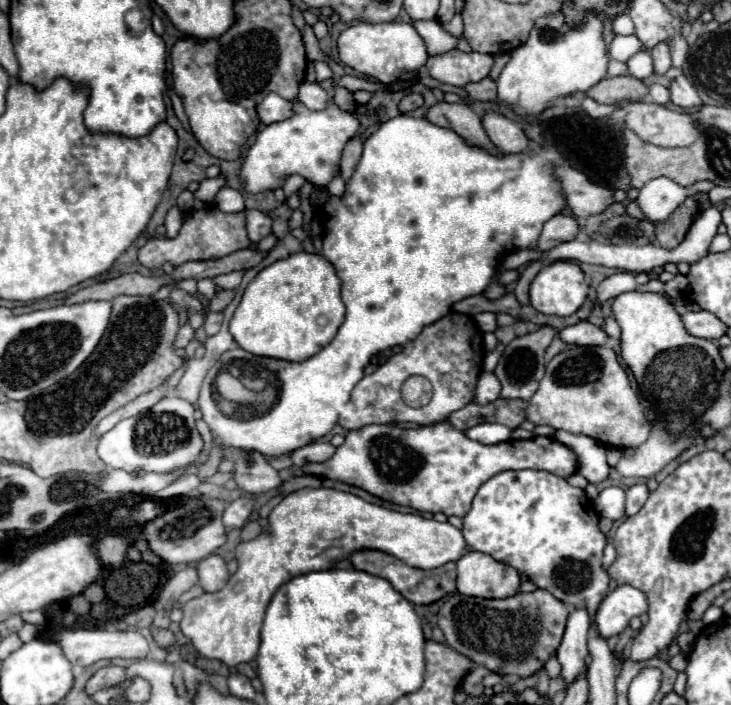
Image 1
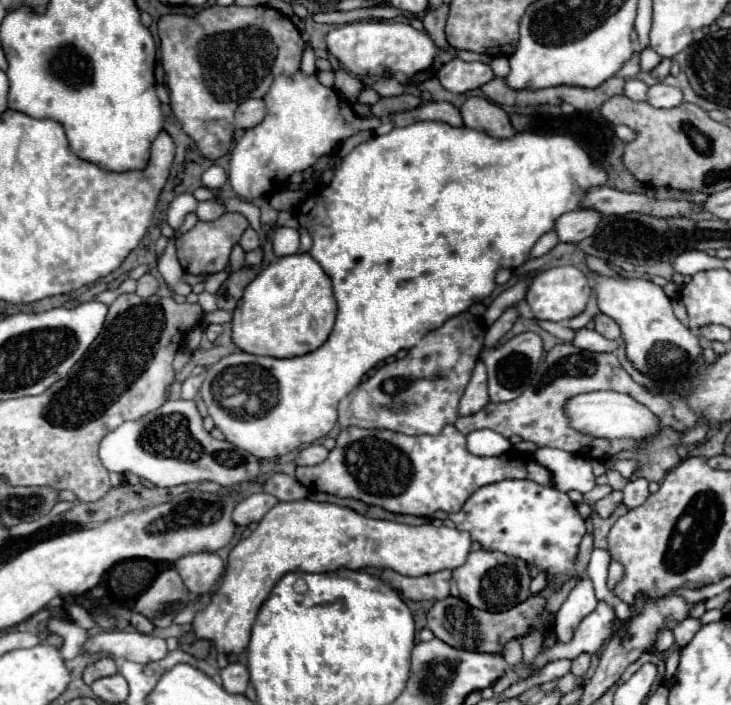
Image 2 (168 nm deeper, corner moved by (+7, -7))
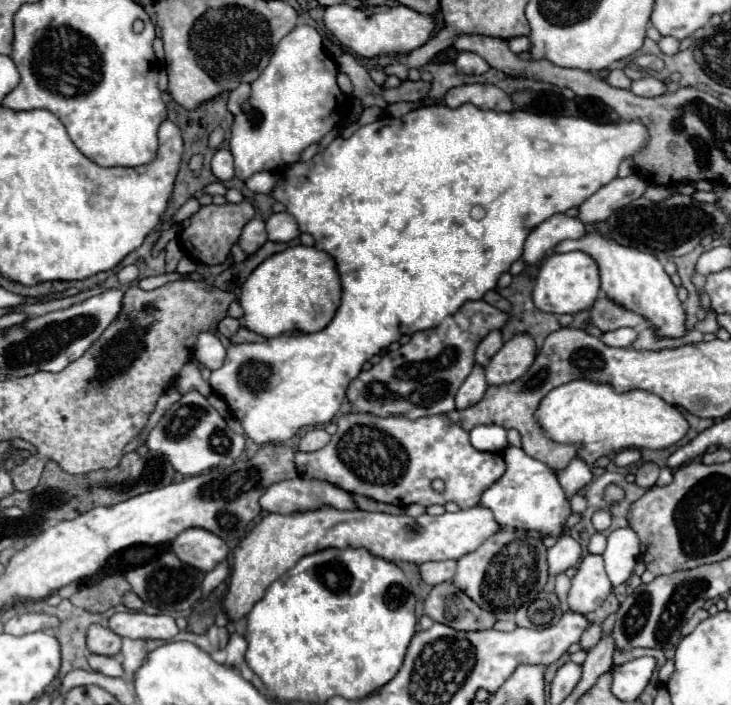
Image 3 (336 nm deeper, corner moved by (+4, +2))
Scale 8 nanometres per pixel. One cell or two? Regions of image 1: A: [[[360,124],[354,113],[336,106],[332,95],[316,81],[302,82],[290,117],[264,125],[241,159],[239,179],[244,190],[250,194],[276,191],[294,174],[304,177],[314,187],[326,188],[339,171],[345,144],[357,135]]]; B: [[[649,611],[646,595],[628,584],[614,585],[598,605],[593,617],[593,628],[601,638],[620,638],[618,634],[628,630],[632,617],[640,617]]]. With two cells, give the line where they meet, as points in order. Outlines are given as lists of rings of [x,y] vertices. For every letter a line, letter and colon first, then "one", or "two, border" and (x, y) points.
A: two, border (331, 97), (326, 106), (319, 110), (310, 109), (303, 103), (295, 100)
B: one

